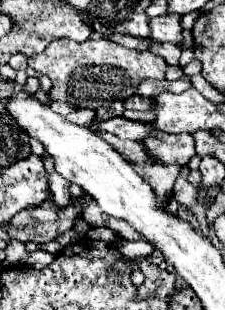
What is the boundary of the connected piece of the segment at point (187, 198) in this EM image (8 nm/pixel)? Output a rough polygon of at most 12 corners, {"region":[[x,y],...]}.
{"region":[[182,167],[173,196],[188,206],[207,237],[206,209],[198,202],[198,189],[186,181],[190,168]]}

